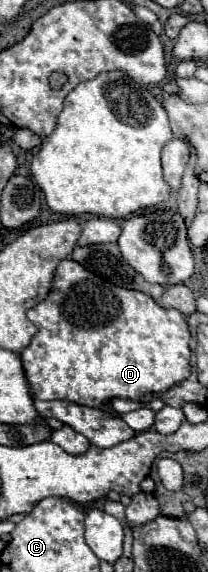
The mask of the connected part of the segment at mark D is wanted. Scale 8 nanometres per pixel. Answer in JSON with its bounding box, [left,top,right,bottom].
[21,259,191,407]

